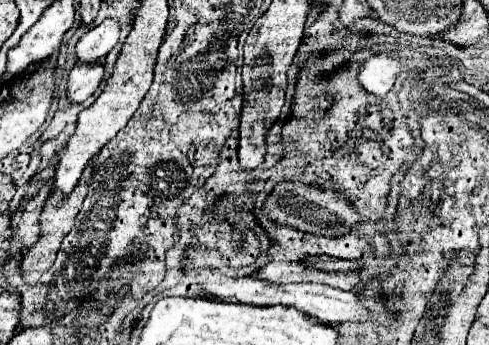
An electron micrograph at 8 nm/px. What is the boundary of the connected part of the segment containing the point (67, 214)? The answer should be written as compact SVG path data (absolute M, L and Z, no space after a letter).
M87 164L87 168L83 170L81 174L81 180L77 182L75 190L69 194L69 196L63 196L61 192L51 192L51 196L47 198L47 204L43 208L43 214L41 214L41 234L39 234L39 240L25 252L23 256L23 262L21 262L21 268L23 268L23 280L25 282L37 282L41 278L41 274L45 270L49 270L49 266L55 262L55 254L63 242L63 238L69 234L69 230L73 228L73 222L75 222L75 216L79 214L81 210L81 204L87 196L87 190L89 190L89 182L93 178L93 168L91 164Z

